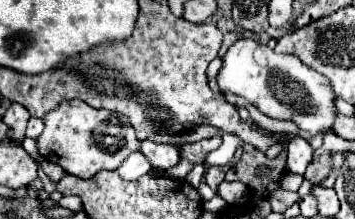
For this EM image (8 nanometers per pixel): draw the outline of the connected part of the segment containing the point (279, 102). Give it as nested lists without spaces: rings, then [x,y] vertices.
[[[241,37],[227,49],[223,67],[217,73],[217,85],[223,95],[233,93],[237,97],[243,97],[261,113],[275,119],[291,119],[299,125],[299,129],[311,135],[321,129],[333,127],[335,95],[331,93],[327,79],[303,65],[297,57],[279,55],[251,37]]]

